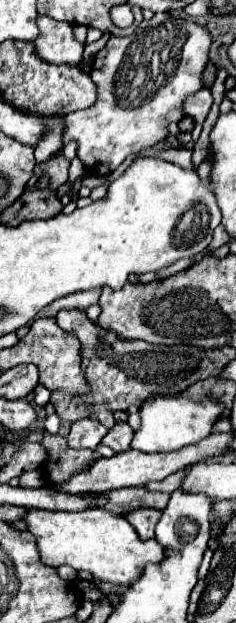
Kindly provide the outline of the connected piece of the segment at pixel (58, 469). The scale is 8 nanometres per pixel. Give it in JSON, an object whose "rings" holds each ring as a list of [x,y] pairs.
{"rings":[[[45,432],[45,438],[41,444],[45,446],[49,456],[41,468],[41,474],[49,482],[65,482],[73,474],[83,472],[97,460],[93,450],[73,450],[67,446],[67,440],[59,434],[53,436]]]}

